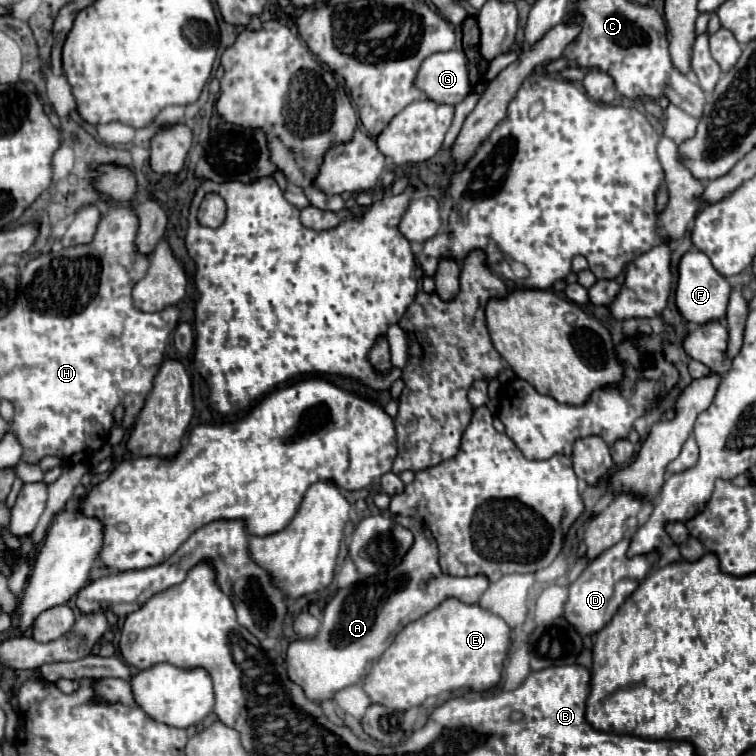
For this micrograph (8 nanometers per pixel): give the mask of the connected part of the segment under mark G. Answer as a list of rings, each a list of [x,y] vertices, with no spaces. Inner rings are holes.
[[[462,50],[438,52],[426,58],[416,76],[416,86],[438,104],[456,106],[470,92],[466,54]]]

